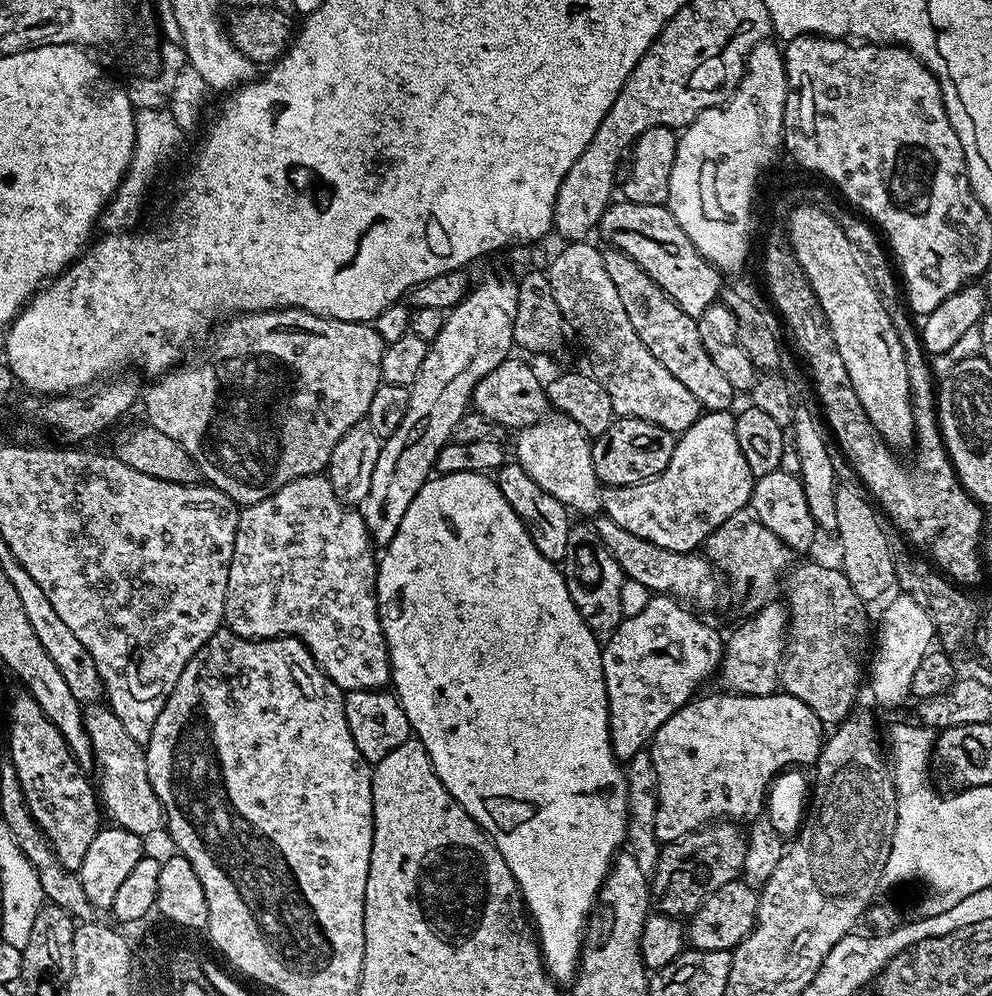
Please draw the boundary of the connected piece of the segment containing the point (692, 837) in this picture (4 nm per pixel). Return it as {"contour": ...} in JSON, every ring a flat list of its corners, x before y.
{"contour":[[713,822,661,847,658,866,650,878,651,903,659,915,687,918,710,894,722,890,726,882,743,873,748,836,740,828,743,827,736,822]]}

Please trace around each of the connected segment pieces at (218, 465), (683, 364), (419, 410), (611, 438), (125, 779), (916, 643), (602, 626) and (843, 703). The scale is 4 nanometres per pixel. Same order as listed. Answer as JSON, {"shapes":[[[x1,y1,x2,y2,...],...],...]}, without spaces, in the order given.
{"shapes":[[[301,308,245,312,225,319,219,328,208,360,153,379,143,393,142,408,144,404,147,423,174,438,211,487,225,492,237,505,247,506,262,502,298,478,327,469,342,434,368,415,374,390,382,383,380,367,386,345,371,323,328,320]],[[615,250,604,252,604,261,606,262,606,274,610,274,614,287,618,289,618,298,622,298,622,306,626,306,626,315,630,318,630,326,642,338,646,350,698,398,701,409,709,412,726,412,733,406,732,396,734,389,730,382,714,366,714,358,706,354,706,346,702,346,702,338,698,334,698,326,693,317,687,316,674,301,668,297,665,292,626,254]],[[488,276,481,284,473,283,468,293,445,315,442,330,438,330,428,345,426,362,422,362,422,370,418,370,418,378,408,388,410,406,406,406,406,418,388,440,383,441,378,454,378,462,374,465,374,474,370,477,370,494,366,494,358,511,366,522,366,530,371,536,373,545,386,546,398,534,398,526,402,526,402,518,406,510,410,510,410,502,422,490,422,486,433,475,438,454,444,445,452,439,454,426,458,426,458,418,462,418,470,410,472,391,504,360,514,352,514,314,518,310,517,281,507,280,504,276]],[[622,416,613,419,606,434,592,440,592,457,594,458,594,474,600,479,601,485,621,488,631,484,640,484,643,480,652,480,666,466,670,466,670,454,674,454,677,437,670,430,658,426,654,422,639,420,633,416]],[[103,703,89,704,83,709,84,726,92,743,95,756,95,767,100,767,100,784,98,780,98,796,102,801,105,813,112,815,115,825,130,830,142,838,148,838,151,832,165,827,164,807,160,805,158,794,154,794,154,786,150,786,150,774,146,770,145,749,130,734,126,734,126,726,112,713,111,708]],[[898,594,884,610,880,620,878,644,874,646,869,664,868,679,875,702,884,708,896,708,909,699,914,673,935,639,932,616,912,596]],[[579,522,573,523,570,538,566,538,566,554,562,561,562,571,566,590,570,590,570,598,578,614,582,614,586,626,590,626,590,630,597,634,612,633,624,619,620,595,622,582,626,577,616,559,610,554,610,550,606,550,600,537,589,525,587,528]],[[798,564,787,573,782,584,782,596,788,608,788,630,779,687,789,696,806,702,821,724,839,726,853,715,855,708,852,707,860,692,860,675,863,677,866,672,866,657,870,652,866,602,854,594,839,567]]]}

